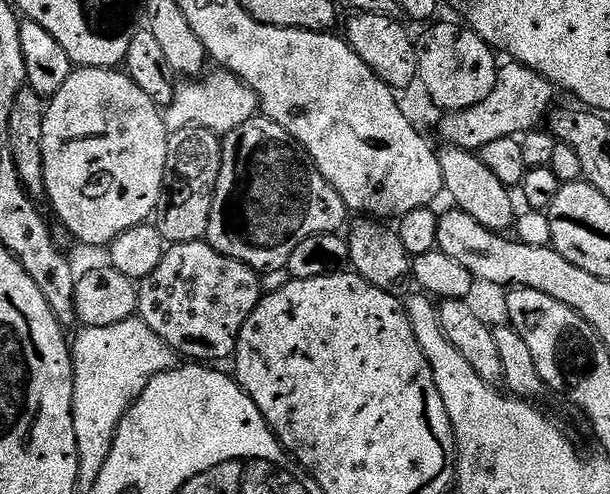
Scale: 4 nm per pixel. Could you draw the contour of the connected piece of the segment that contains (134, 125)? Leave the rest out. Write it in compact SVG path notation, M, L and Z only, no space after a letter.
M77 68L62 83L62 87L47 102L44 111L44 122L42 123L42 159L44 160L44 190L46 199L52 203L52 209L60 216L60 221L81 241L84 245L111 246L112 241L122 235L122 231L130 231L130 227L143 225L155 214L157 205L160 204L160 193L164 190L164 172L166 171L166 159L168 158L168 138L170 130L164 123L164 113L161 106L155 105L134 83L127 72L119 68L114 69L85 69Z

